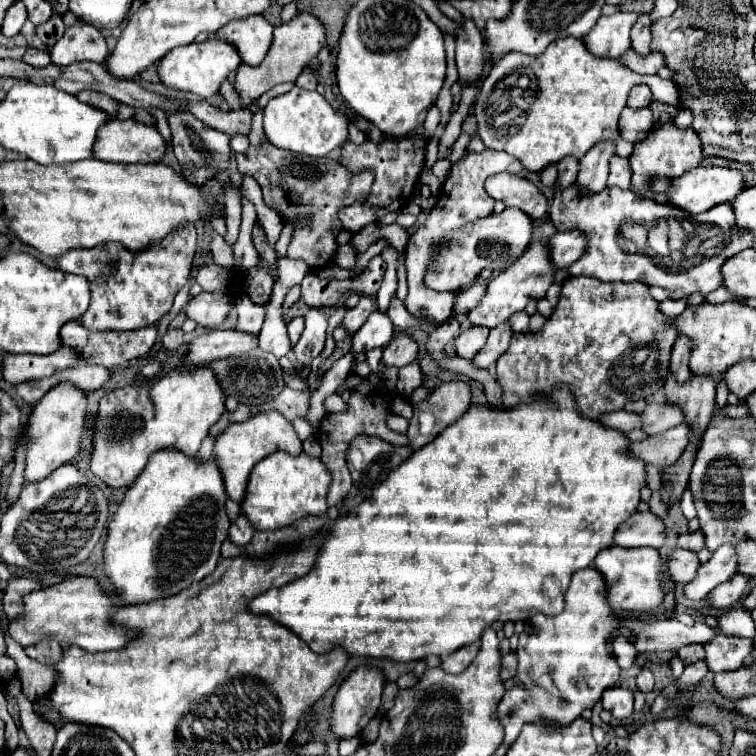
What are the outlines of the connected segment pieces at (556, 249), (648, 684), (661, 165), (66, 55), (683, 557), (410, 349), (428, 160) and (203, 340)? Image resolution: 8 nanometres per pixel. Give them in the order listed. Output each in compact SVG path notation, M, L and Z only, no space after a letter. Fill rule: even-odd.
M570 229L566 233L556 233L550 239L550 257L558 269L566 269L578 257L582 257L582 249L586 249L586 233L580 229Z
M642 667L640 675L638 675L638 689L640 691L652 691L654 687L654 675L652 675L652 669L650 667Z
M674 123L656 125L648 131L648 135L634 145L634 153L630 155L630 169L632 169L632 189L634 191L650 191L656 179L676 179L692 167L698 167L704 161L702 141L692 127L678 127Z
M78 21L66 29L60 41L52 47L50 57L56 65L70 65L74 61L104 63L108 57L108 47L106 39L98 29L94 29L94 25Z
M678 547L670 551L668 559L670 559L668 573L676 583L688 583L694 577L694 573L698 571L698 565L700 565L698 553L678 549Z
M400 331L400 335L390 341L390 345L384 349L382 361L386 365L394 365L394 367L404 367L410 361L414 361L418 357L418 343L412 335L408 335L406 331Z
M438 126L434 132L432 140L427 145L426 157L425 157L425 167L427 169L432 169L434 163L437 160L438 155L438 142L442 133L444 132L444 127Z
M210 331L188 345L188 355L184 363L204 365L222 357L232 357L238 353L248 353L250 349L258 349L258 335L242 333L242 331Z

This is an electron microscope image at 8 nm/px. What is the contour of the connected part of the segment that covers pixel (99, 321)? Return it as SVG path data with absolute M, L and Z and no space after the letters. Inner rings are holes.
M186 227L150 245L138 255L128 253L118 243L106 243L92 249L70 249L58 257L58 269L78 273L90 281L90 307L80 321L92 331L132 331L154 325L172 307L180 287L188 281L196 253L196 229Z

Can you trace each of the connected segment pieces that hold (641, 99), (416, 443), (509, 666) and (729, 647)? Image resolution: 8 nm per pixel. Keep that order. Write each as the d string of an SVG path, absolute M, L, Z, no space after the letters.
M636 85L630 91L628 107L646 107L652 103L652 91L648 85Z
M448 381L432 389L432 393L414 405L410 420L410 447L418 450L433 441L470 407L472 391L464 381Z
M504 655L504 661L502 661L502 677L504 677L504 681L514 677L514 673L516 673L516 655Z
M714 637L704 643L706 663L710 671L732 671L744 667L744 661L754 653L754 641L742 637Z

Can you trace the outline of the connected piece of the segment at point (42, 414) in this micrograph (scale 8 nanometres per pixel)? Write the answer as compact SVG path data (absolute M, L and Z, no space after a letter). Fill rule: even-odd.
M58 383L52 387L32 409L30 425L26 435L30 437L30 447L26 453L26 481L34 483L48 477L60 465L72 461L82 451L82 431L86 423L88 393L72 383Z

